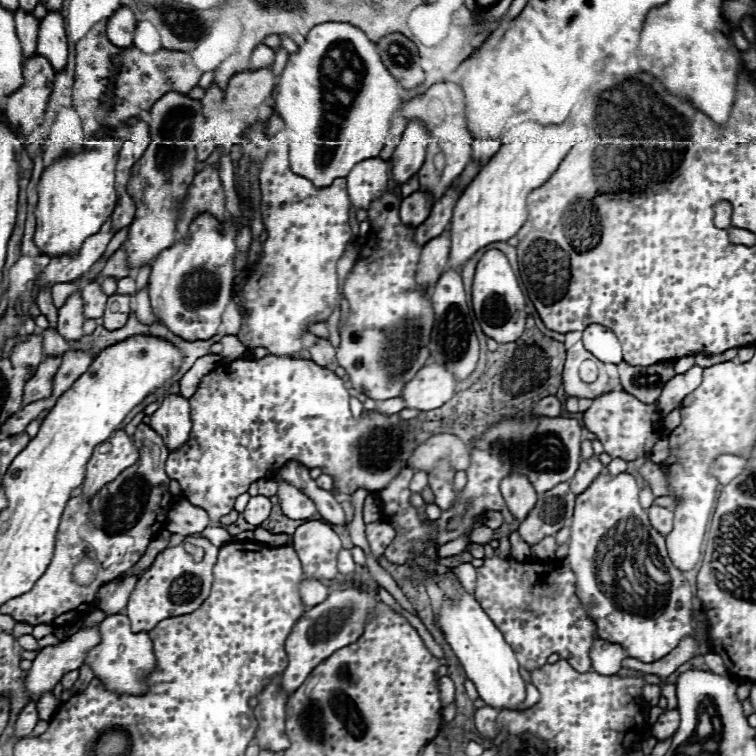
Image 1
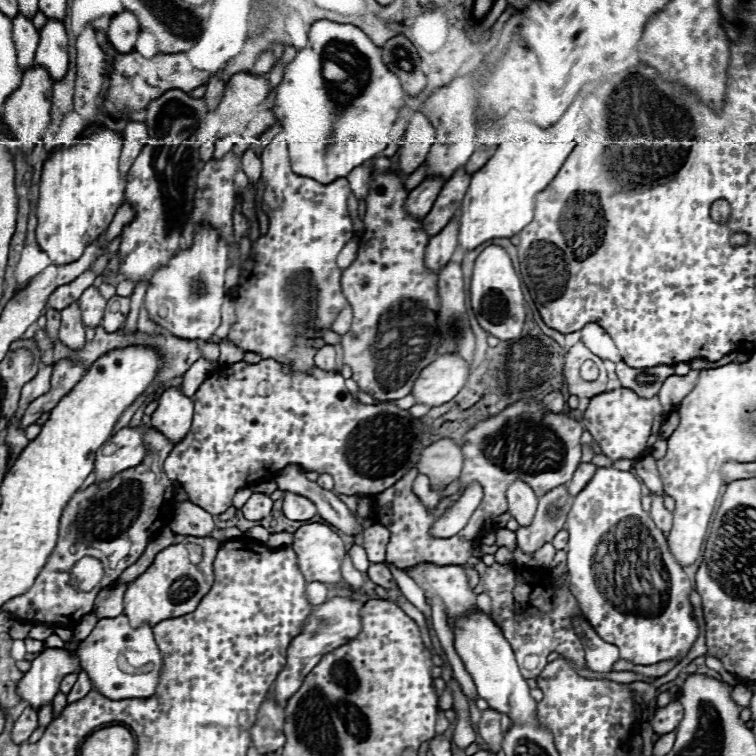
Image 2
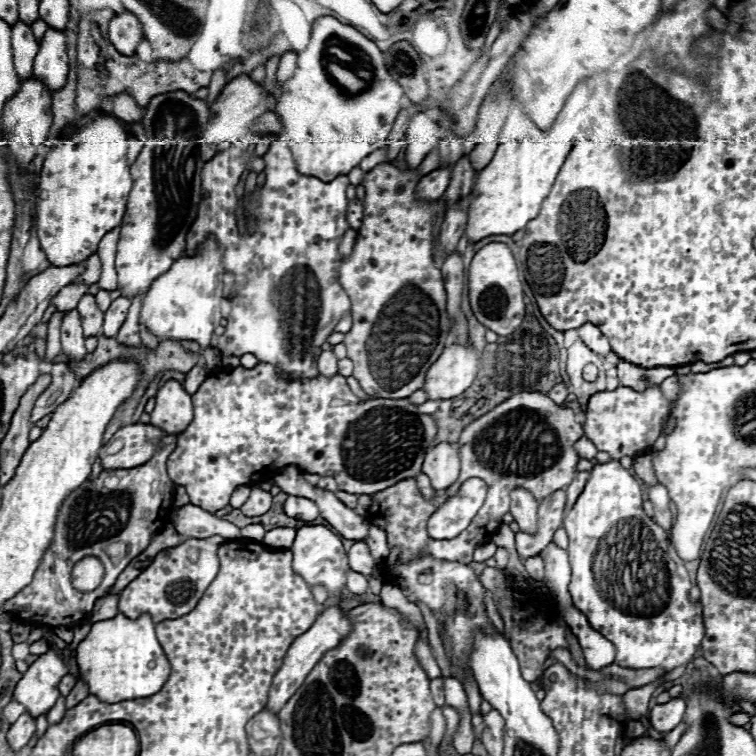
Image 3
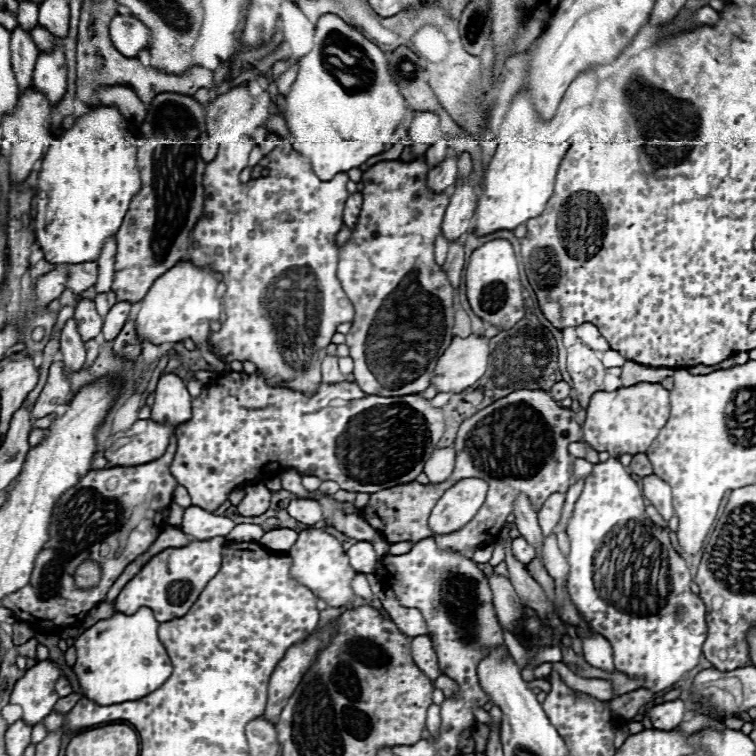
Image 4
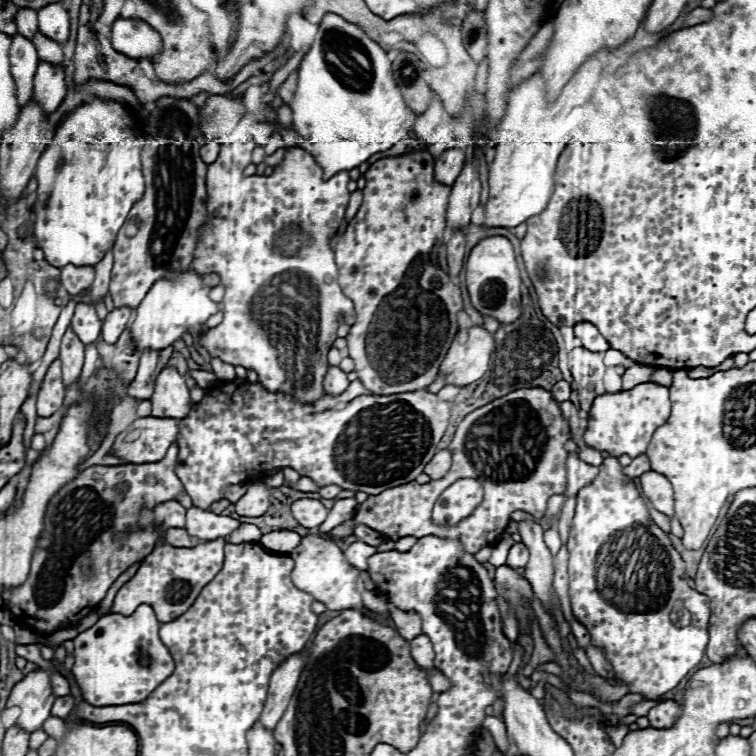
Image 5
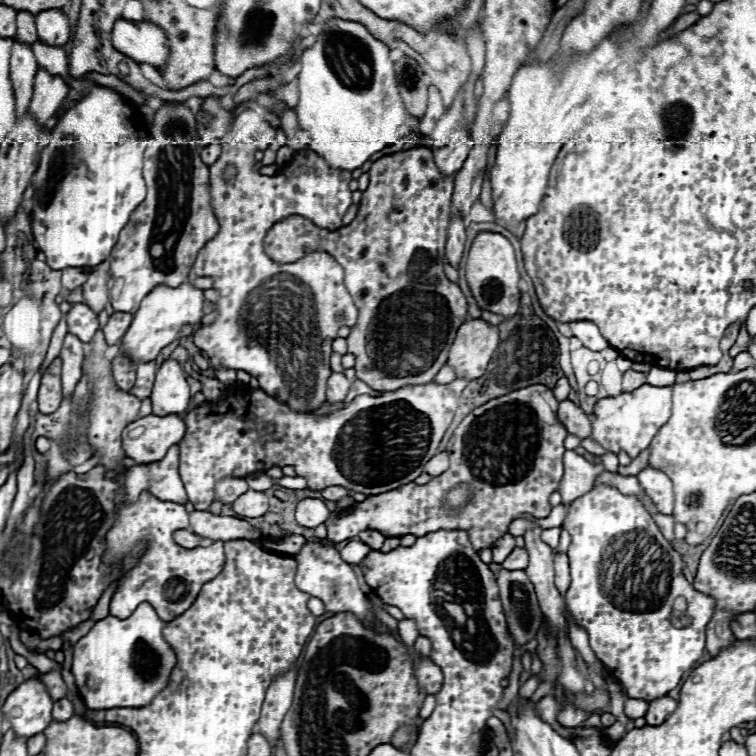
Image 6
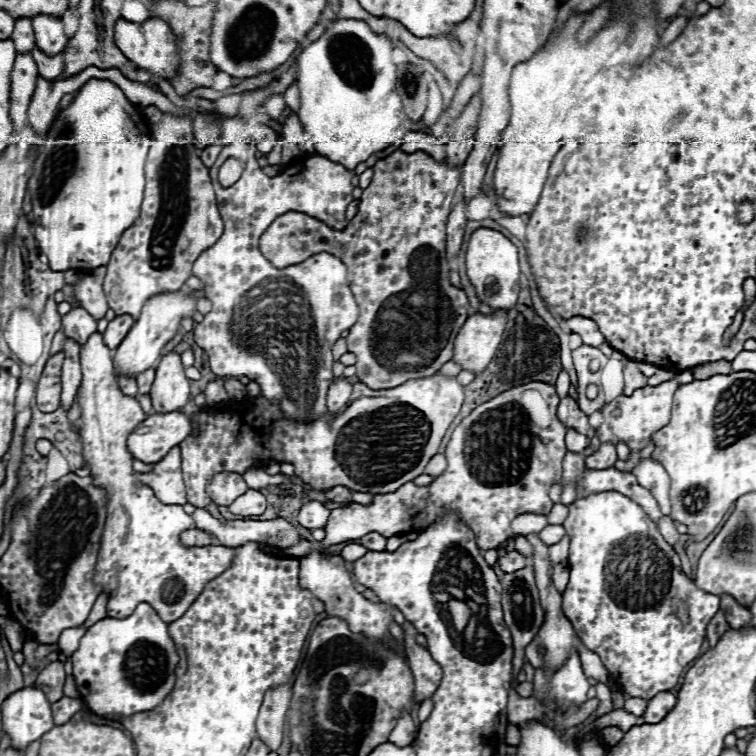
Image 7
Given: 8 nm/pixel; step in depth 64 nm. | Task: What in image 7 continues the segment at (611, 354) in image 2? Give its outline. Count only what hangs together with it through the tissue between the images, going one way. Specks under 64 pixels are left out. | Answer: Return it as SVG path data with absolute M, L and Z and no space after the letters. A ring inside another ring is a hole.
M576 316L576 318L566 320L566 324L568 324L568 328L570 328L574 334L578 334L578 336L582 338L582 342L584 342L584 344L588 344L588 346L598 348L600 344L604 344L604 342L606 342L606 340L604 340L604 336L600 334L600 330L598 330L596 322L594 322L594 320L590 320L590 318Z

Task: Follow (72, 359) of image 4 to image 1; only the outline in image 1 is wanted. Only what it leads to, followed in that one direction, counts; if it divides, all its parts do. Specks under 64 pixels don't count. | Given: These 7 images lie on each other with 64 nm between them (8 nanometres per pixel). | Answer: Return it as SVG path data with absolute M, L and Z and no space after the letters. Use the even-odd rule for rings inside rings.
M72 292L64 306L58 308L58 326L56 330L66 340L80 340L82 338L82 322L84 322L84 310L82 310L82 292Z

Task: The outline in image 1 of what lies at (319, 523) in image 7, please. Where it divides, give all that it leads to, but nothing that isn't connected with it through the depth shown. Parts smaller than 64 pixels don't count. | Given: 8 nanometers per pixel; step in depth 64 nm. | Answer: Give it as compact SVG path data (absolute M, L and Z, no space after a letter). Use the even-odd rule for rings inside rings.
M278 482L278 498L280 498L282 512L292 520L308 520L316 512L314 502L310 498L306 498L306 494L302 494L302 490L298 490L296 486L290 486L286 482Z

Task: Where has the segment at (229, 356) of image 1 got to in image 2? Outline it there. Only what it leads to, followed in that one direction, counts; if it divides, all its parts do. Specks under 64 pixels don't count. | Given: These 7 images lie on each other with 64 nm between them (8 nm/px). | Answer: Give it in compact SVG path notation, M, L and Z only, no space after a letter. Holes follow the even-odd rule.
M220 340L220 350L222 350L222 354L220 354L220 362L222 364L236 364L246 354L242 348L238 348L236 344L232 344L230 340Z

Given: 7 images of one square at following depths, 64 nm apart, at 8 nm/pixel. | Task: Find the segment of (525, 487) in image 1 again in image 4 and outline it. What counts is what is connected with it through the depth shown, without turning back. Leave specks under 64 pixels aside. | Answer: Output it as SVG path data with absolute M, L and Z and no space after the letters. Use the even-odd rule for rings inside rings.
M520 494L514 502L514 516L516 516L516 526L520 530L520 534L534 544L536 548L536 558L542 560L542 530L538 526L538 518L536 518L536 510L530 506L530 500Z

